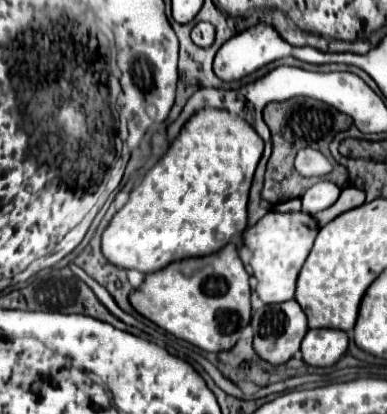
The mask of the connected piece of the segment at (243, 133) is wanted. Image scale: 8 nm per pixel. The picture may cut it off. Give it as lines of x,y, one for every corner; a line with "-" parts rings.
205,109
195,113
171,141
167,153
155,167
143,177
143,181
131,191
129,201
115,213
107,229
103,231
101,251
109,263
123,269
137,269
141,273
155,273
173,261
189,257
205,257
217,253
233,237
241,237
247,229
247,199
253,181
253,171
263,155
261,137
241,117

